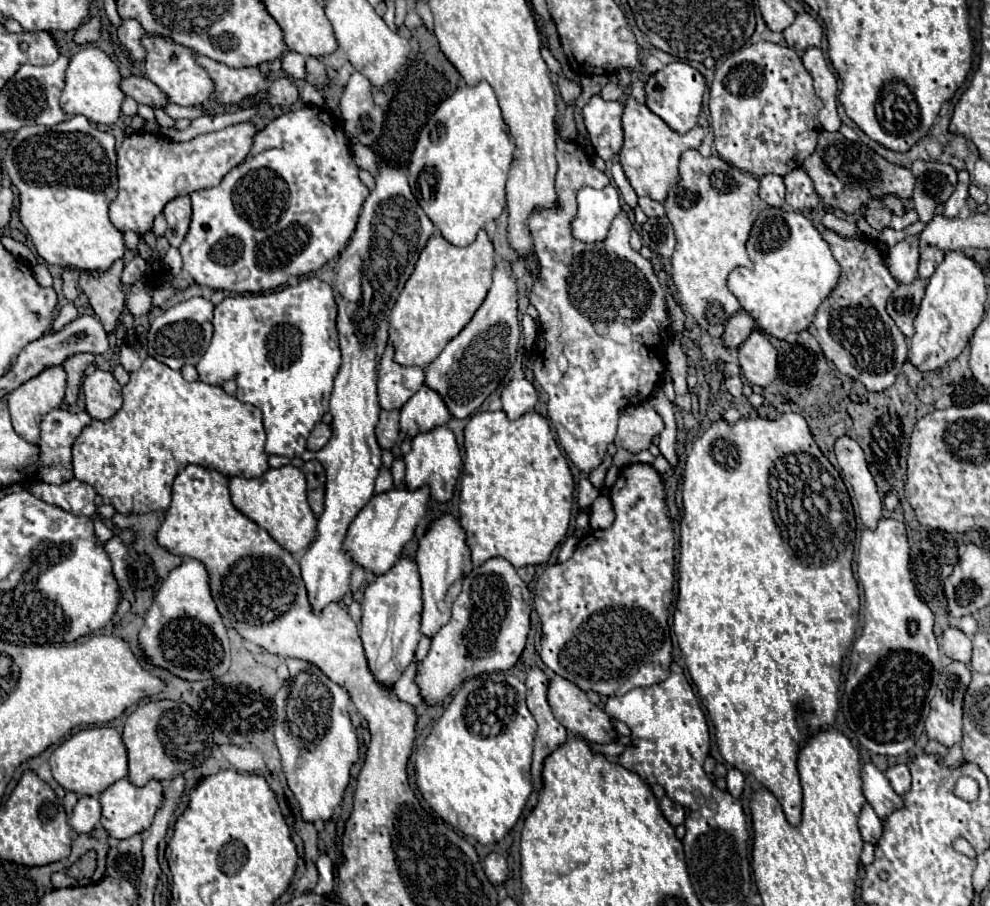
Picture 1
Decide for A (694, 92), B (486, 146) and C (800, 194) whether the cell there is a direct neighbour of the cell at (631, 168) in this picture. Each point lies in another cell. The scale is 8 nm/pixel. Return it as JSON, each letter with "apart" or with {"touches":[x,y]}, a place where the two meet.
{"A":{"touches":[666,122]},"B":"apart","C":"apart"}

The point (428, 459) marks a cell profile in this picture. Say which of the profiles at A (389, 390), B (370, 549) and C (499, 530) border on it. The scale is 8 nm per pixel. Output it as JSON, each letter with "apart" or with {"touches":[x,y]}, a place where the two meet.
{"A":"apart","B":{"touches":[418,487]},"C":{"touches":[461,467]}}

